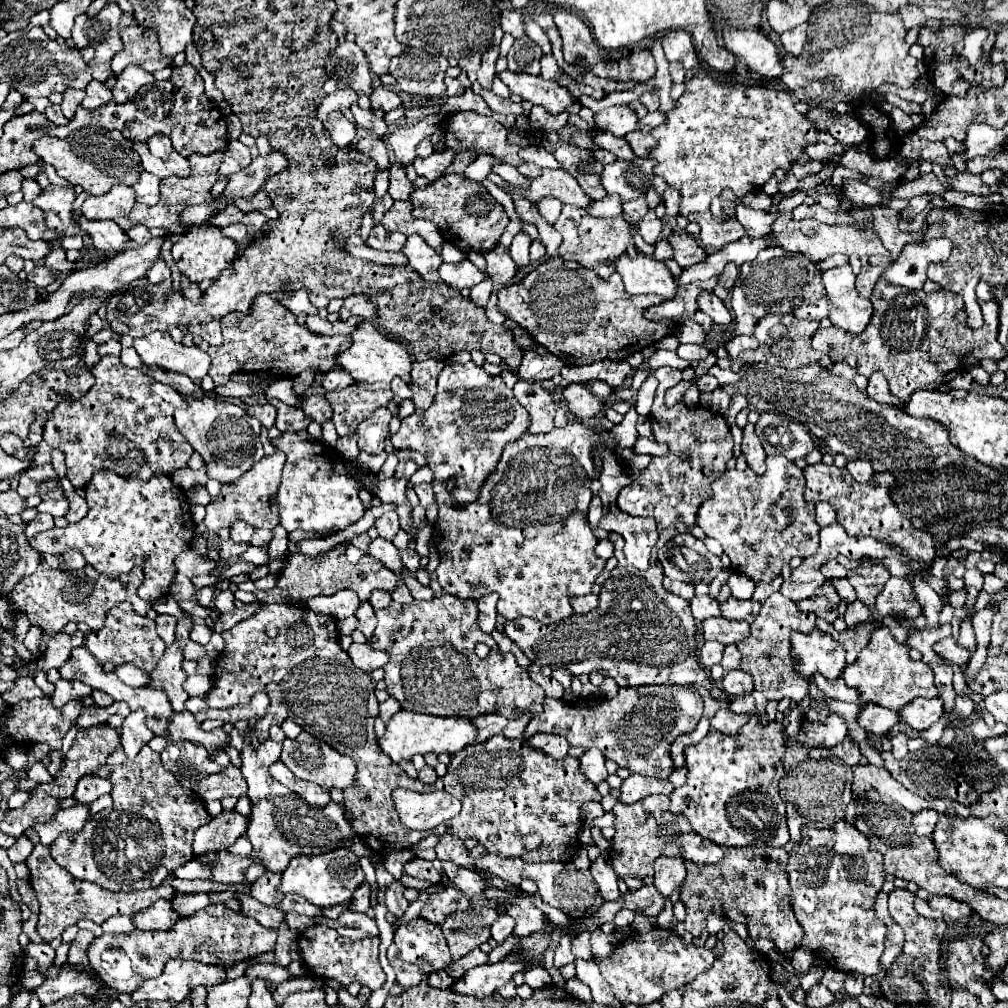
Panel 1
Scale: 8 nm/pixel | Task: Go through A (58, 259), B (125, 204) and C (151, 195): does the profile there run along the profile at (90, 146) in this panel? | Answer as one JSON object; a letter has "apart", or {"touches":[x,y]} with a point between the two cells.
{"A":"apart","B":{"touches":[110,189]},"C":{"touches":[136,177]}}

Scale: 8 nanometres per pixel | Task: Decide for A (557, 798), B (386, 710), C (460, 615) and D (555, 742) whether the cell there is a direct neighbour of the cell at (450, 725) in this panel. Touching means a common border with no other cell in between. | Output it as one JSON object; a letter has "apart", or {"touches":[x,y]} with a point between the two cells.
{"A":{"touches":[462,748]},"B":{"touches":[393,715]},"C":{"touches":[437,715]},"D":"apart"}

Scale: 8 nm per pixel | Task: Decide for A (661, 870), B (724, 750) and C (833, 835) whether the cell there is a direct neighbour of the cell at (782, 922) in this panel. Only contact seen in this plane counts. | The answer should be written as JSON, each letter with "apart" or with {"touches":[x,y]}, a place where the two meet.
{"A":{"touches":[685,870]},"B":{"touches":[773,847]},"C":{"touches":[789,896]}}

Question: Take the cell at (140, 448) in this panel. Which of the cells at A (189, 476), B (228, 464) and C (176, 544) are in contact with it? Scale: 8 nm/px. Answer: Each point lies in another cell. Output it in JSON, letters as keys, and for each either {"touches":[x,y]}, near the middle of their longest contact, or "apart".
{"A":{"touches":[177,469]},"B":{"touches":[176,424]},"C":{"touches":[124,476]}}

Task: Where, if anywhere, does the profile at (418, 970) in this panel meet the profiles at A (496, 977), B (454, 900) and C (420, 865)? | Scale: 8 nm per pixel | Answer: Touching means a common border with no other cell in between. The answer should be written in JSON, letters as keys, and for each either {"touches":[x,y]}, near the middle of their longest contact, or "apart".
{"A":{"touches":[471,968]},"B":{"touches":[428,922]},"C":"apart"}

